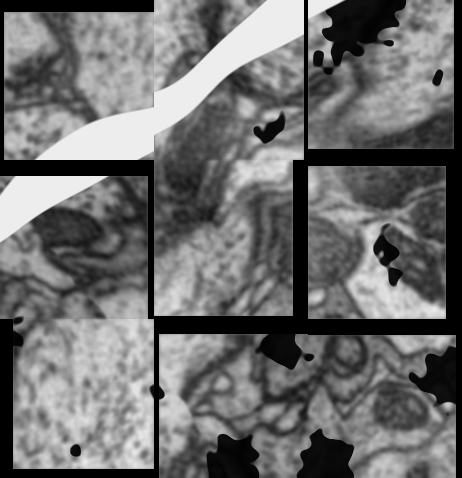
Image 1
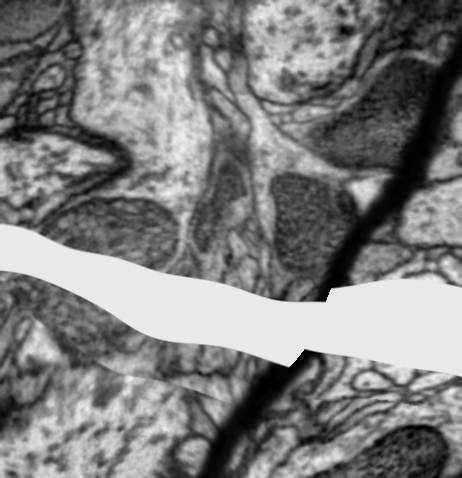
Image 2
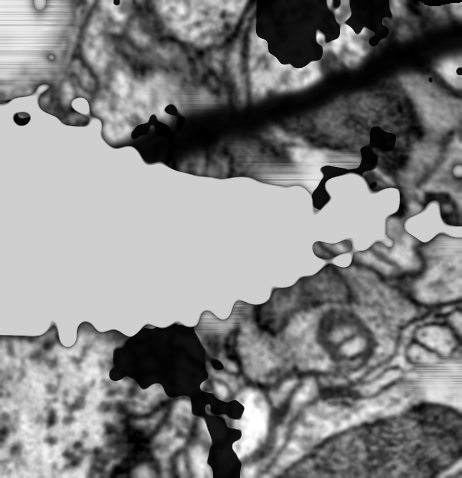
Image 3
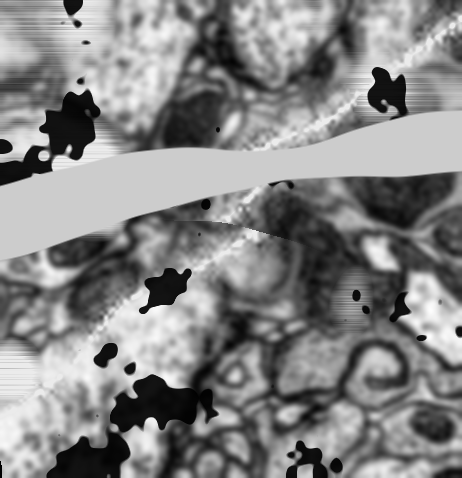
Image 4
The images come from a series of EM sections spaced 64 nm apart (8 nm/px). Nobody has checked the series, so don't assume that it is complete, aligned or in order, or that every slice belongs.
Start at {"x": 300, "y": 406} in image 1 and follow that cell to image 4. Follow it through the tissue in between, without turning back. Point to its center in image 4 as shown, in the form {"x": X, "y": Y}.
{"x": 294, "y": 411}

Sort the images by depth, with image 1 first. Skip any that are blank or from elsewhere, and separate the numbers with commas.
1, 4, 2, 3

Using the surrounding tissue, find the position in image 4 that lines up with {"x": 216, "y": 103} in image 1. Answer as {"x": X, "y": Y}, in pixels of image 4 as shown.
{"x": 214, "y": 87}

